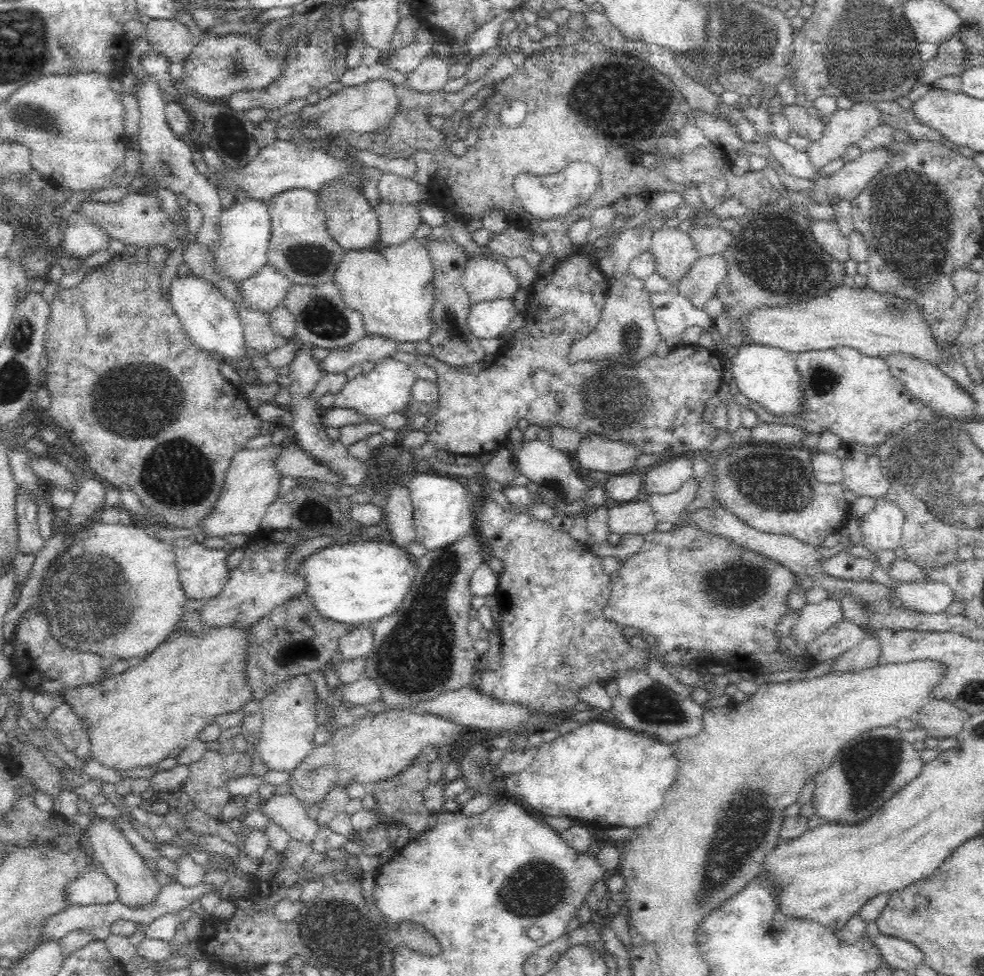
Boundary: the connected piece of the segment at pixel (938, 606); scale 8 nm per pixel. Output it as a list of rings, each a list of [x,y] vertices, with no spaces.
[[[914,581],[900,583],[898,597],[906,608],[920,613],[941,613],[954,602],[954,588],[944,581]]]

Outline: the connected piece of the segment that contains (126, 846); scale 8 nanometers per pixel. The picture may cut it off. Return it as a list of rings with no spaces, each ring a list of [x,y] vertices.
[[[96,819],[92,821],[87,832],[88,849],[93,850],[103,874],[116,887],[117,902],[130,908],[146,908],[156,903],[161,885],[146,868],[146,860],[131,846],[120,828],[112,820]]]

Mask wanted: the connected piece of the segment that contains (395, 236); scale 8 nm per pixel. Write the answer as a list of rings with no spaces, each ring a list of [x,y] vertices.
[[[380,200],[375,211],[380,223],[378,244],[397,245],[412,240],[414,232],[420,228],[423,221],[416,205],[408,203],[390,204]]]

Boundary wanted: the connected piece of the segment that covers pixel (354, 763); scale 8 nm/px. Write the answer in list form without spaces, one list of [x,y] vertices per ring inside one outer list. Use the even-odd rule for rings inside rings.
[[[400,707],[385,709],[380,714],[366,713],[352,725],[341,726],[332,732],[322,745],[314,747],[292,772],[284,778],[290,791],[308,806],[319,803],[330,787],[340,785],[348,788],[350,780],[367,788],[384,779],[394,777],[406,770],[423,752],[448,746],[462,738],[462,725],[432,711],[416,711]]]

